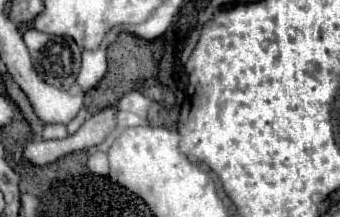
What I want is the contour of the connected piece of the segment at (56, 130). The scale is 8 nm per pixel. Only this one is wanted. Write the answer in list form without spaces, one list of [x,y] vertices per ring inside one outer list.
[[[44,124],[44,134],[42,138],[64,138],[66,136],[66,126],[64,124]]]

